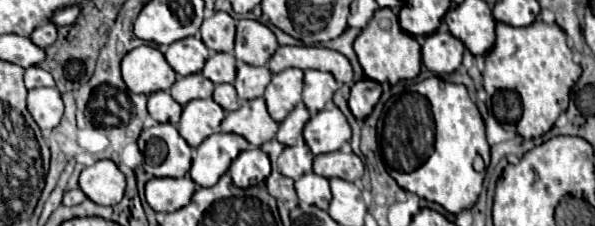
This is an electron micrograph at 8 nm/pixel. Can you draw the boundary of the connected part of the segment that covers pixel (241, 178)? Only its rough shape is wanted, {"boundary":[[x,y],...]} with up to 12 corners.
{"boundary":[[259,148],[231,162],[229,176],[239,188],[261,184],[271,162]]}

